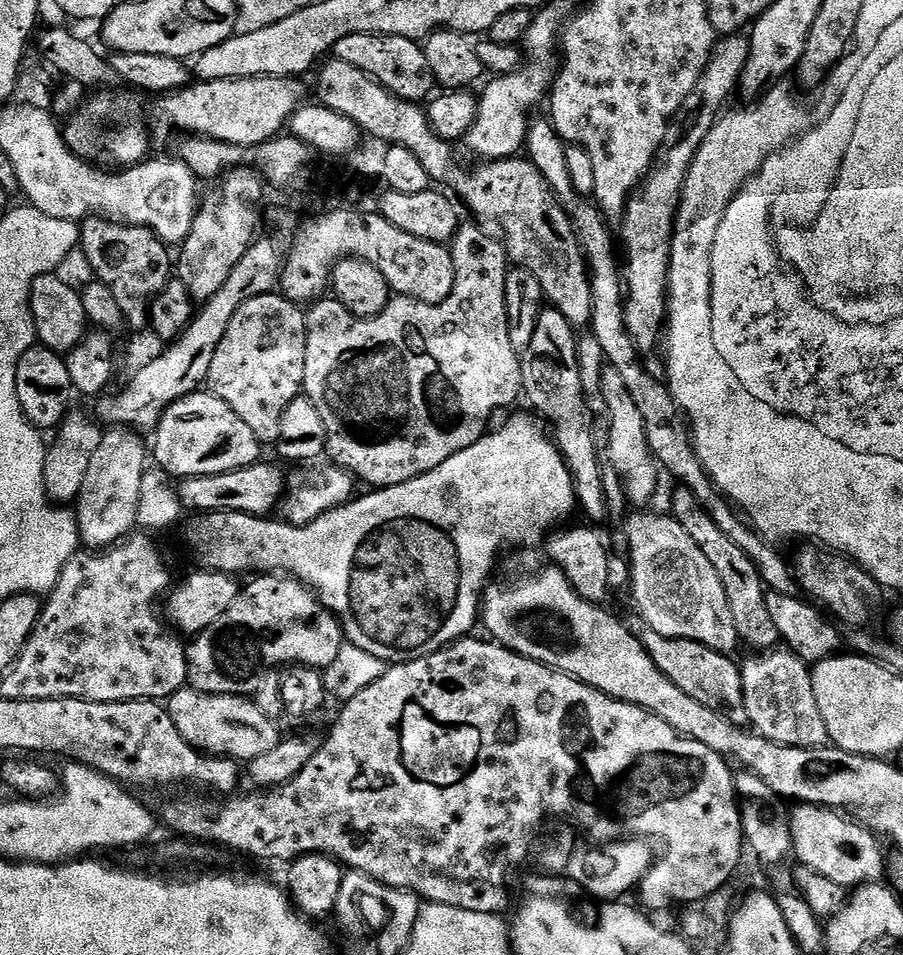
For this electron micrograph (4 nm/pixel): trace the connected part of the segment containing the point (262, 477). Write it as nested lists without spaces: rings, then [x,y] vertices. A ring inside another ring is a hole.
[[[257,462],[230,470],[226,474],[210,474],[209,476],[190,476],[179,481],[178,495],[185,509],[193,508],[196,514],[206,512],[241,512],[251,516],[271,517],[277,511],[278,505],[286,495],[286,472],[279,468],[281,465]]]

